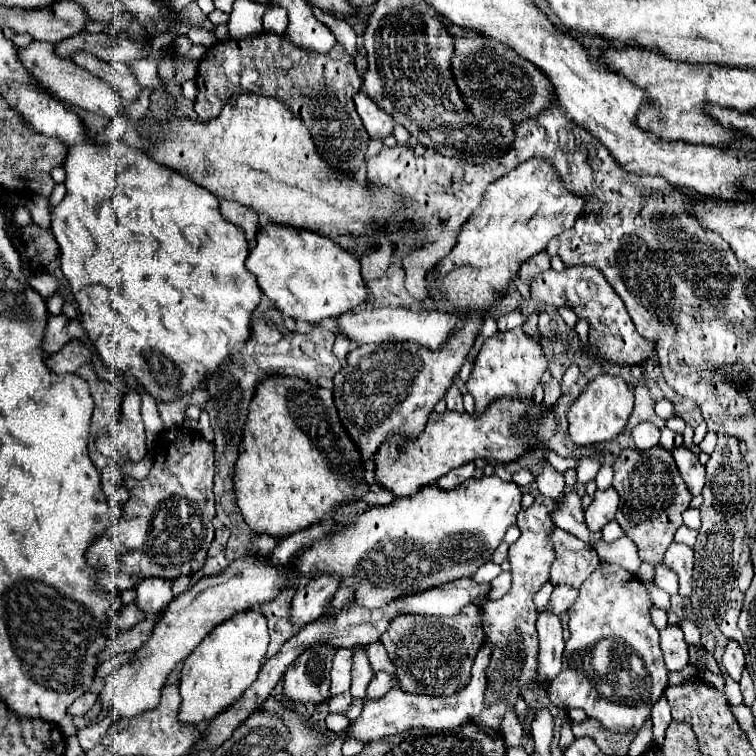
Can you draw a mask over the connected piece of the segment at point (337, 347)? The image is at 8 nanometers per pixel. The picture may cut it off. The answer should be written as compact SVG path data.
M338 336L334 342L333 353L338 358L342 366L347 365L347 354L350 352L349 341L342 337Z

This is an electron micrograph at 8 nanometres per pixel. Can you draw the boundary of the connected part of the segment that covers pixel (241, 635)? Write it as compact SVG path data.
M247 610L215 626L183 662L179 684L183 704L179 720L201 724L215 718L229 704L233 704L233 700L237 700L237 696L241 696L241 692L245 692L245 688L249 688L249 684L253 684L253 680L257 678L267 652L267 644L267 620L261 612Z

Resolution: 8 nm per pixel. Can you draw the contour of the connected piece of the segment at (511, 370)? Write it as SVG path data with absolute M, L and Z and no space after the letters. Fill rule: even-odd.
M521 328L497 332L481 346L473 364L473 372L467 380L467 390L475 400L475 414L481 416L489 408L489 404L493 404L499 398L531 400L535 386L539 384L545 370L547 358L543 354L543 348L537 342L533 342Z

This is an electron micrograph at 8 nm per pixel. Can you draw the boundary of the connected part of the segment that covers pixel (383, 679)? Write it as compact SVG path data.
M375 672L371 682L369 682L369 686L367 686L367 698L369 700L377 700L377 698L385 696L391 688L393 688L391 676L385 674L385 672Z

